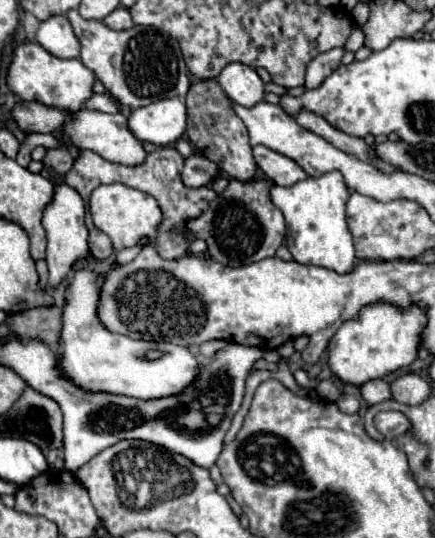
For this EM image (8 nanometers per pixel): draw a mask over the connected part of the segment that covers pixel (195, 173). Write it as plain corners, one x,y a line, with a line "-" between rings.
194,153
184,159
182,181
186,187
206,187
220,175
220,167
202,153

